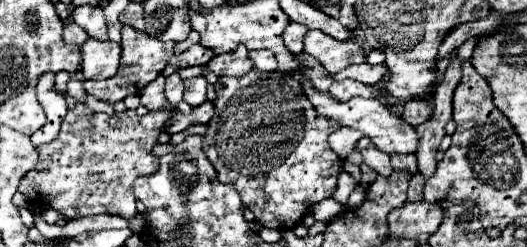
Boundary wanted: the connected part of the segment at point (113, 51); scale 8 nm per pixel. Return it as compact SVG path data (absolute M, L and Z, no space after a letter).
M88 39L82 45L82 73L86 79L108 79L116 73L120 61L120 43Z

